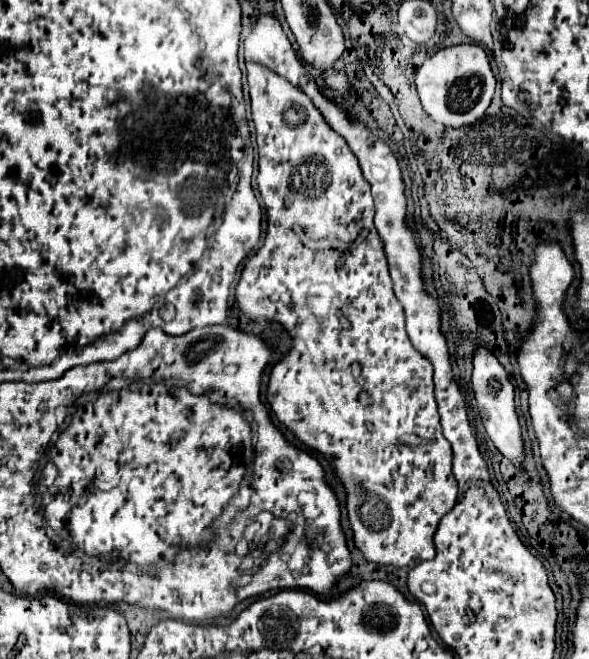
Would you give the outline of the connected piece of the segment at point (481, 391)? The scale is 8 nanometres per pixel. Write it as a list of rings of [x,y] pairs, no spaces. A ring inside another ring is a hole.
[[[475,346],[473,352],[473,376],[471,376],[471,386],[475,392],[475,400],[479,406],[481,420],[485,424],[485,430],[489,438],[495,442],[495,446],[501,450],[503,456],[507,456],[513,464],[523,462],[523,442],[521,442],[521,426],[515,414],[515,404],[513,404],[513,386],[507,378],[505,368],[499,364],[497,356],[485,348],[485,346]]]

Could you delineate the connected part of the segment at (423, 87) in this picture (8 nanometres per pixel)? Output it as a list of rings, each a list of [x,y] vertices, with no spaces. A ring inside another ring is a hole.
[[[459,44],[437,50],[423,62],[415,76],[415,86],[423,104],[423,110],[443,126],[461,128],[483,118],[495,92],[495,76],[489,66],[489,58],[481,46]]]

